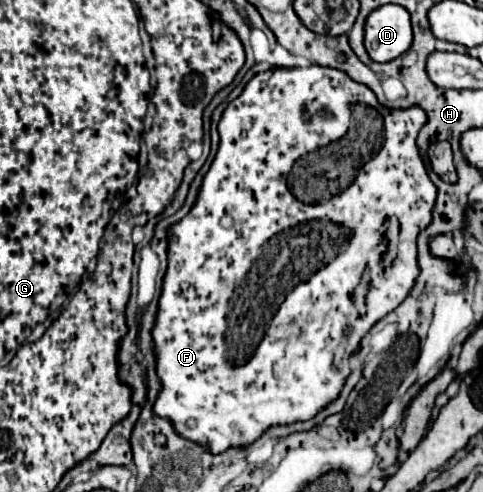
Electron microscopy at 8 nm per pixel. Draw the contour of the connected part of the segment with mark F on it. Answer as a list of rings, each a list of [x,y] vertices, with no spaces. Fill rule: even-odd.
[[[311,65],[311,67],[303,67],[303,69],[301,67],[269,69],[269,71],[257,73],[245,85],[243,93],[235,101],[229,103],[229,107],[223,111],[223,117],[219,121],[221,145],[219,145],[217,157],[211,163],[211,169],[207,171],[207,175],[203,179],[199,199],[197,199],[195,207],[179,223],[171,225],[171,229],[167,233],[169,267],[167,267],[167,275],[163,279],[157,323],[153,327],[153,339],[155,339],[155,351],[157,351],[157,375],[163,383],[163,391],[159,393],[153,411],[159,417],[169,419],[181,437],[207,445],[211,449],[211,453],[221,453],[229,447],[253,443],[271,425],[307,421],[307,419],[315,417],[317,411],[321,411],[325,405],[329,405],[339,395],[343,381],[347,379],[347,375],[351,371],[349,357],[359,349],[361,337],[381,317],[385,317],[389,311],[393,311],[409,295],[409,291],[415,283],[415,277],[419,275],[415,239],[417,239],[417,233],[429,225],[431,209],[433,209],[435,195],[437,195],[435,193],[437,189],[431,183],[427,169],[419,157],[417,145],[415,145],[417,133],[425,125],[425,121],[427,121],[427,115],[421,107],[389,111],[377,103],[375,93],[367,85],[355,83],[347,73],[343,73],[339,69],[321,67],[321,65]],[[389,215],[395,215],[401,223],[399,257],[393,261],[393,267],[381,267],[381,271],[379,271],[377,261],[379,261],[381,247],[385,243],[383,231],[385,231],[385,221]],[[367,265],[371,267],[373,277],[371,277],[371,287],[369,287],[367,301],[365,301],[367,311],[365,311],[365,315],[359,315],[357,309],[353,307],[349,295],[357,287],[357,279]]]

